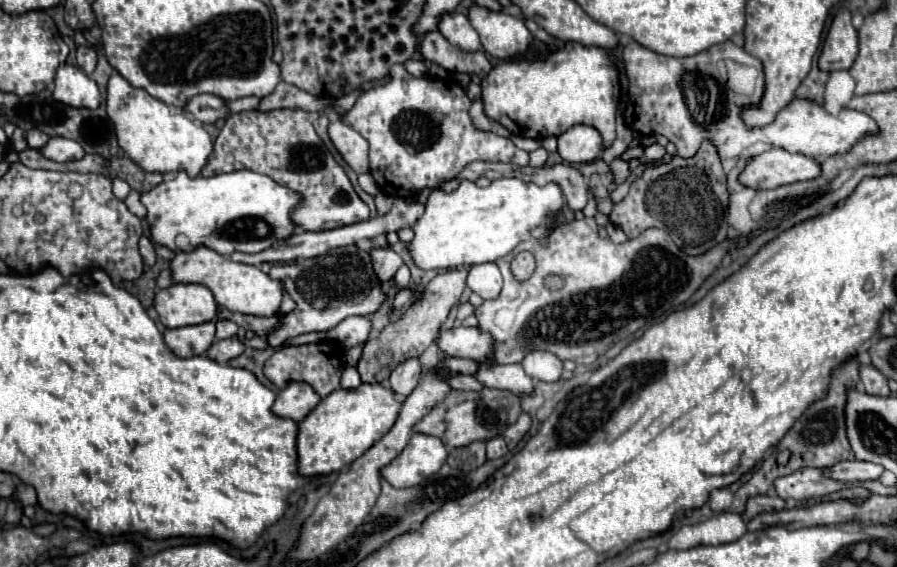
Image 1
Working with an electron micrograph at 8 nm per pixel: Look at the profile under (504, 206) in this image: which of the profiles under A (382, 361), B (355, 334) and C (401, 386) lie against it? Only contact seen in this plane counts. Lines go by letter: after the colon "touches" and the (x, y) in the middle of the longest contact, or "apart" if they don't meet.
A: touches (455, 267)
B: apart
C: apart

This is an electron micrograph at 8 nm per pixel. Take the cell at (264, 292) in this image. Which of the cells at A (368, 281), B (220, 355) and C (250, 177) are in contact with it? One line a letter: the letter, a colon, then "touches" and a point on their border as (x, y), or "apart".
A: touches (278, 279)
B: apart
C: touches (210, 248)

